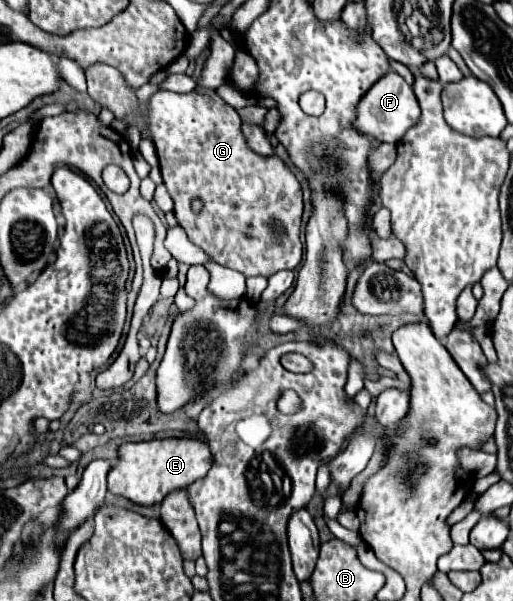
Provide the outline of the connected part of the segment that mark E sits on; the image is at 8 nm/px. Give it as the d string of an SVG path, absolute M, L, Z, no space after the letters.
M165 438L137 444L123 444L119 448L119 462L107 476L107 490L113 496L127 498L139 506L161 504L173 490L183 490L195 480L203 478L211 468L209 446L201 440L187 438Z

